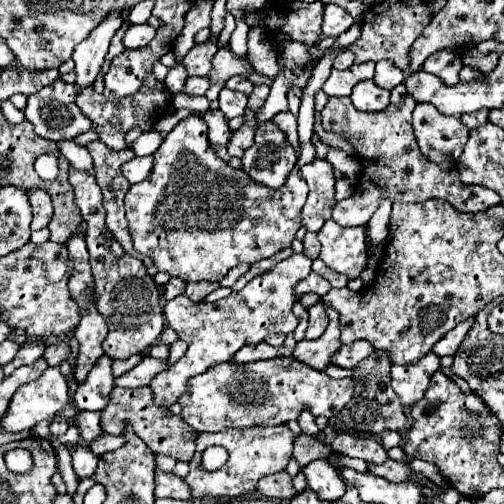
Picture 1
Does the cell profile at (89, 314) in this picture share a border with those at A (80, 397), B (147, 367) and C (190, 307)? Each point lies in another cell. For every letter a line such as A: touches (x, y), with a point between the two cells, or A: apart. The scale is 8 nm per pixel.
A: touches (90, 369)
B: apart
C: apart

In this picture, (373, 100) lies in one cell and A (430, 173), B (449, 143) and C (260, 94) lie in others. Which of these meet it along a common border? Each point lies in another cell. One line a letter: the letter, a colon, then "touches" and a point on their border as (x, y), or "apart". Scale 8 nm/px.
A: touches (371, 111)
B: apart
C: apart

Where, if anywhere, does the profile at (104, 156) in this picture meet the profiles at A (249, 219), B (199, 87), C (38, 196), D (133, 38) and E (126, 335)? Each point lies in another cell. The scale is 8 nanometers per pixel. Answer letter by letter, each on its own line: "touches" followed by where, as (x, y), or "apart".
A: touches (128, 230)
B: apart
C: apart
D: apart
E: touches (110, 231)

